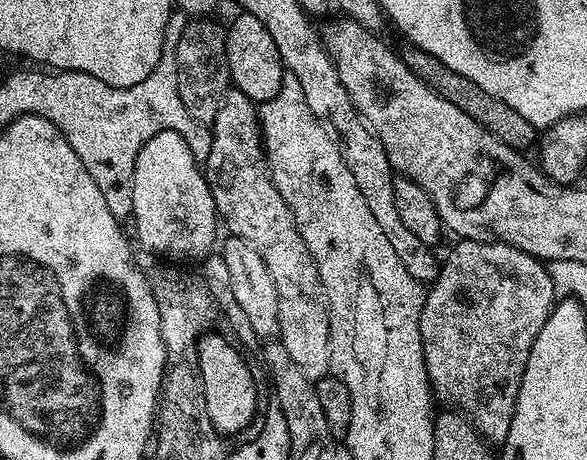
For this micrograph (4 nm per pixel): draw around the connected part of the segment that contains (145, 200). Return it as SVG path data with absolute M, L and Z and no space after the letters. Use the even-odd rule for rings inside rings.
M164 130L160 134L156 134L152 138L148 138L144 142L144 146L140 150L140 154L136 154L136 162L134 173L132 174L132 225L134 224L134 232L138 235L138 240L150 252L155 252L156 255L162 256L158 258L170 258L166 256L183 256L186 260L201 261L203 258L211 255L212 249L210 248L219 239L218 228L220 232L220 217L214 199L212 198L212 190L206 181L205 171L200 167L199 160L192 154L192 150L188 146L188 142L178 132L172 130Z

